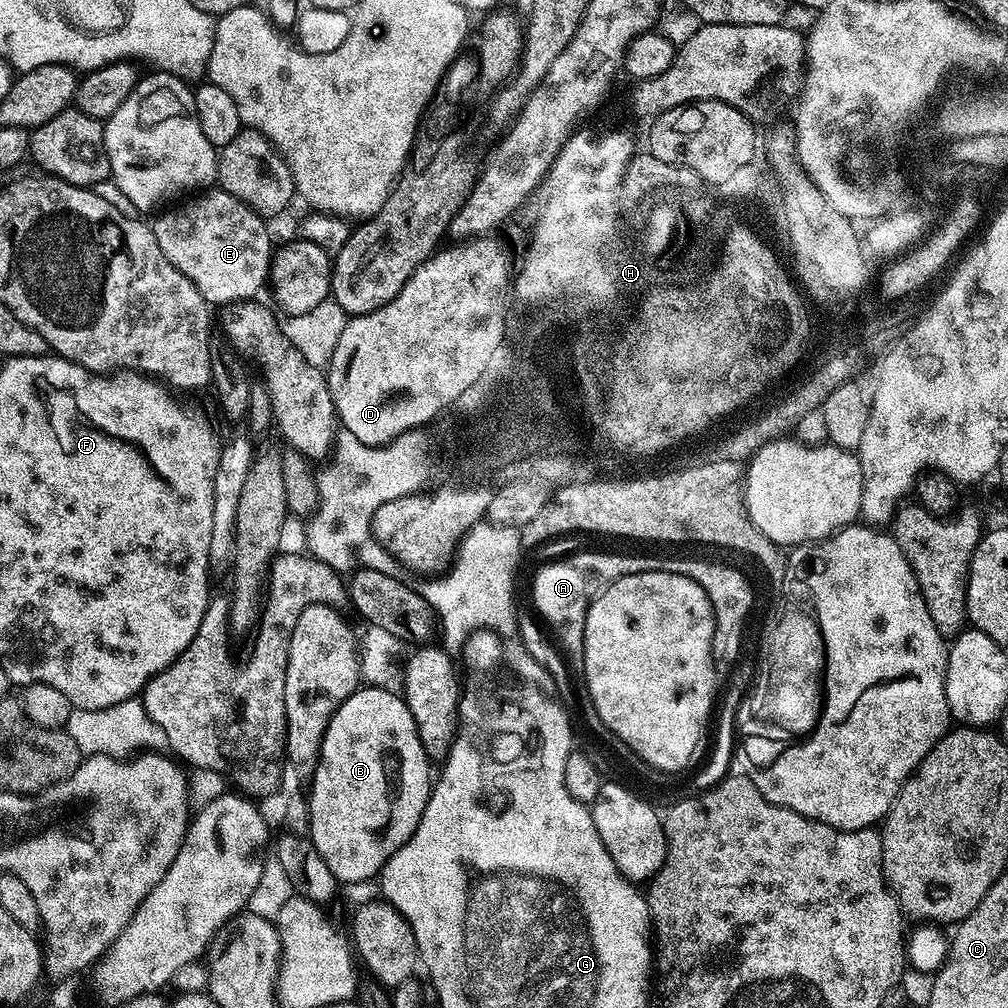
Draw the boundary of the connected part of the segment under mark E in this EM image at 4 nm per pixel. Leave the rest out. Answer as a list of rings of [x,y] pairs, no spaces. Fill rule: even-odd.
[[[204,190],[180,203],[165,207],[159,213],[161,216],[151,221],[154,238],[158,238],[162,254],[166,254],[173,266],[182,270],[182,274],[186,274],[186,278],[196,284],[197,290],[209,305],[226,306],[238,300],[253,299],[257,295],[255,292],[263,284],[265,287],[274,251],[270,234],[266,234],[265,217],[259,216],[253,208],[223,190]]]

